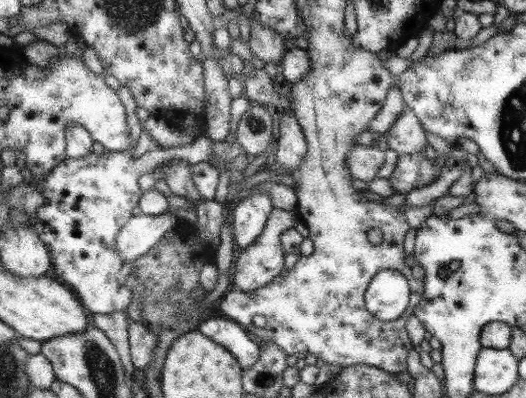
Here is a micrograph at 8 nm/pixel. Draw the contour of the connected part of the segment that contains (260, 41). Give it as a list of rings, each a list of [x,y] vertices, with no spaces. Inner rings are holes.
[[[253,23],[253,26],[250,26],[247,45],[250,52],[259,60],[262,60],[263,63],[271,62],[275,65],[280,62],[285,52],[282,45],[284,39],[283,36],[271,30],[271,28]]]

